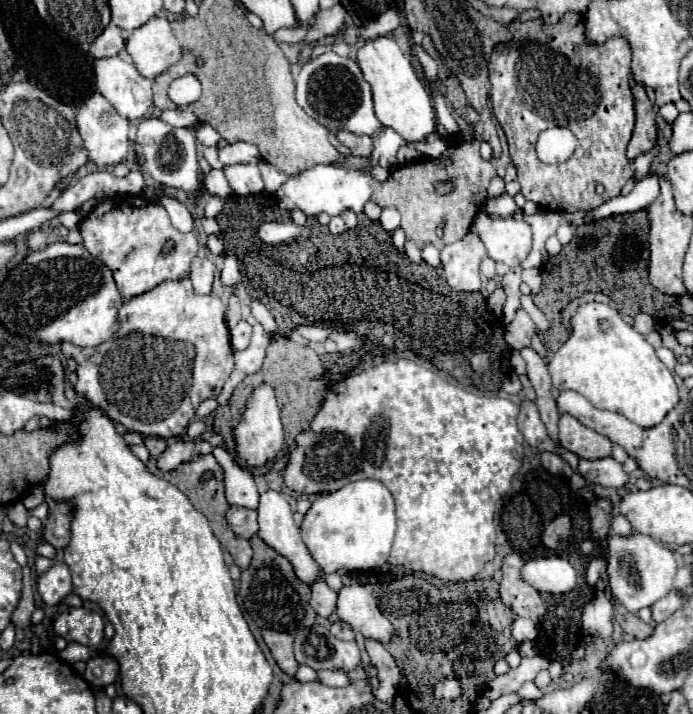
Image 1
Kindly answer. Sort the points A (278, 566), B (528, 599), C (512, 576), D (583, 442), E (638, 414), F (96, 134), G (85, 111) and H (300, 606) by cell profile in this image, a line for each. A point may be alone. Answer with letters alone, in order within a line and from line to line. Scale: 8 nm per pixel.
A H
B C
D
E
F G

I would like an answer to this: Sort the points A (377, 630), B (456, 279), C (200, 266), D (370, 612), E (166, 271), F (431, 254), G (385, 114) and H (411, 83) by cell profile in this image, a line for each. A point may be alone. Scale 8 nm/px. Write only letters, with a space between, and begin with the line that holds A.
A D
B
C
E
F
G H

